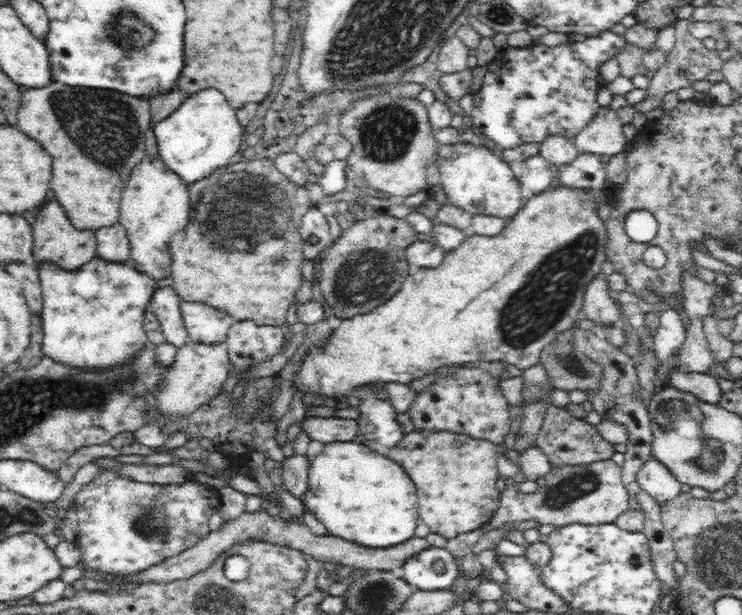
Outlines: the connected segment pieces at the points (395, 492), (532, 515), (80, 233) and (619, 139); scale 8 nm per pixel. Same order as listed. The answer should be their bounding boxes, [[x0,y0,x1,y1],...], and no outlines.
[[300,442,418,549],[486,458,629,530],[31,199,97,269],[574,107,630,160]]

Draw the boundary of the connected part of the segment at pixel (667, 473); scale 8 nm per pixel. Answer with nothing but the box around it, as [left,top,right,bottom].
[636,458,682,508]

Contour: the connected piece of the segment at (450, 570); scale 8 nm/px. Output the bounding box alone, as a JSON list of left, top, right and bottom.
[404,547,461,590]

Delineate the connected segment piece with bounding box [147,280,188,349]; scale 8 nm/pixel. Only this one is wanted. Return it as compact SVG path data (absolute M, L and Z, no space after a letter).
M156 280L155 282L156 286L149 298L147 310L152 311L158 317L164 335L166 335L166 342L173 343L179 349L188 341L187 330L179 307L180 295L173 285L162 284Z

